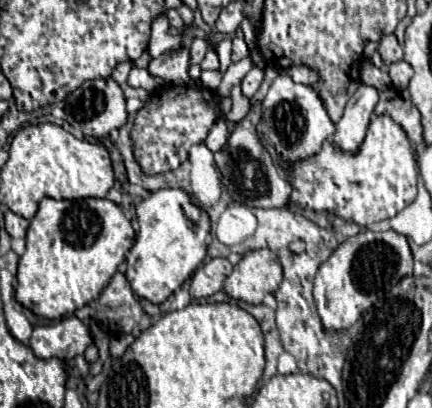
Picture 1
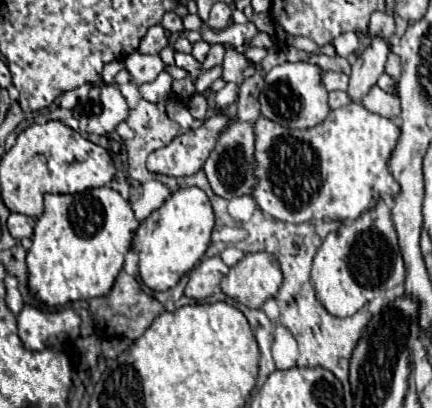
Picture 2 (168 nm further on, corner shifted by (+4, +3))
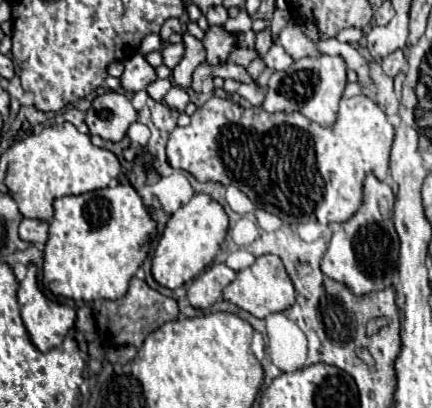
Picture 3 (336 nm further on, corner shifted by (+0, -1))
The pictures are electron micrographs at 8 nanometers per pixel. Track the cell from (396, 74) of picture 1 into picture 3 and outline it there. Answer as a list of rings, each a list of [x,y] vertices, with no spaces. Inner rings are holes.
[[[401,49],[389,53],[387,57],[381,59],[381,67],[383,67],[383,71],[385,71],[387,75],[391,75],[391,77],[395,77],[397,73],[401,73],[403,63],[405,63],[405,55],[403,55]]]

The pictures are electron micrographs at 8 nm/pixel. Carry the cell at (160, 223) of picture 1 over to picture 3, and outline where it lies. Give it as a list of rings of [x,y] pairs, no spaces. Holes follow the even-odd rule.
[[[195,195],[187,205],[183,205],[179,211],[175,211],[163,231],[163,237],[155,249],[153,255],[153,277],[159,285],[177,289],[185,283],[189,283],[195,275],[199,275],[221,249],[221,243],[227,237],[229,217],[223,211],[223,207],[211,199],[209,195]]]

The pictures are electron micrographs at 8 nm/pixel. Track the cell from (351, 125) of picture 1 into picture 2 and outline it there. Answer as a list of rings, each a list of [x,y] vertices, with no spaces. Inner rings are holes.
[[[373,37],[371,47],[363,49],[361,57],[353,61],[349,75],[349,89],[347,89],[351,101],[361,103],[363,97],[369,93],[369,89],[377,83],[387,61],[387,53],[389,53],[389,43],[379,37]]]

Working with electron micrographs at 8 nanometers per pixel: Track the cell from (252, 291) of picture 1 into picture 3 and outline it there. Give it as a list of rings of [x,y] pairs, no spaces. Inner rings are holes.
[[[261,255],[261,257],[257,257],[257,261],[251,267],[239,271],[237,279],[223,289],[223,299],[231,301],[233,305],[249,311],[251,315],[255,315],[259,319],[265,319],[271,313],[289,309],[295,303],[295,289],[291,285],[291,279],[281,263],[281,259],[277,255]]]

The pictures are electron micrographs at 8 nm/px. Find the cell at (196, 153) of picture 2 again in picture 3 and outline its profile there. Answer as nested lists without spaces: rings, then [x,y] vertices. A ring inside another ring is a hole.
[[[363,93],[341,99],[339,119],[333,127],[321,127],[299,111],[267,113],[261,105],[245,109],[229,99],[213,97],[191,115],[187,127],[175,127],[171,131],[167,159],[171,167],[185,169],[199,181],[237,185],[257,209],[277,215],[283,223],[343,223],[361,205],[363,177],[375,173],[381,181],[387,179],[391,145],[393,125],[387,121],[383,109]]]

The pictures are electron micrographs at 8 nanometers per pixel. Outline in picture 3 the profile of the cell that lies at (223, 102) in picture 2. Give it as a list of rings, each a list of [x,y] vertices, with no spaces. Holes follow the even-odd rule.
[[[254,81],[249,84],[241,84],[237,93],[246,97],[252,106],[259,105],[262,103],[267,92],[267,87],[261,87]]]

